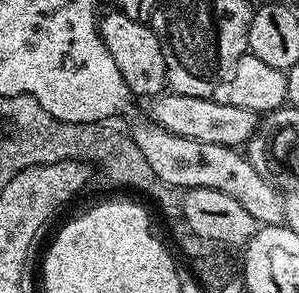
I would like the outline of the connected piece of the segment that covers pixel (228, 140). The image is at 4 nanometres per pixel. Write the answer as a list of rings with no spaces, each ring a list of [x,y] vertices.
[[[160,93],[150,100],[150,122],[163,127],[169,133],[189,137],[193,141],[209,141],[213,145],[242,148],[254,135],[260,116],[249,109],[237,109],[233,105],[217,105],[209,97],[185,97],[174,93]]]

